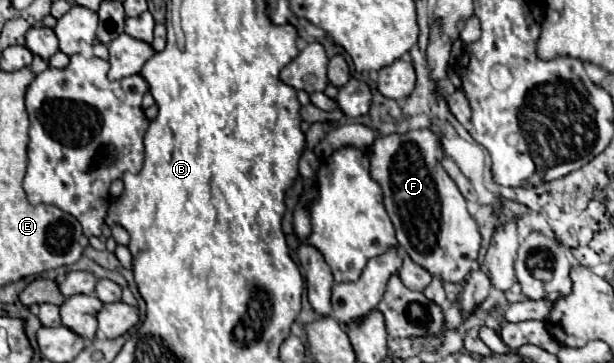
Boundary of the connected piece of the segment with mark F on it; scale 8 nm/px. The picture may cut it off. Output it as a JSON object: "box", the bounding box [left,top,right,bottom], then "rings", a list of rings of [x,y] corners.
{"box":[371,128,481,282],"rings":[[[435,128],[409,130],[405,134],[389,134],[377,138],[371,146],[371,178],[377,180],[385,194],[385,208],[395,226],[395,238],[399,246],[411,256],[413,262],[421,264],[431,276],[441,276],[445,282],[463,282],[471,272],[471,262],[477,258],[481,246],[481,234],[475,218],[467,212],[467,202],[461,196],[455,182],[441,166],[441,136]]]}

